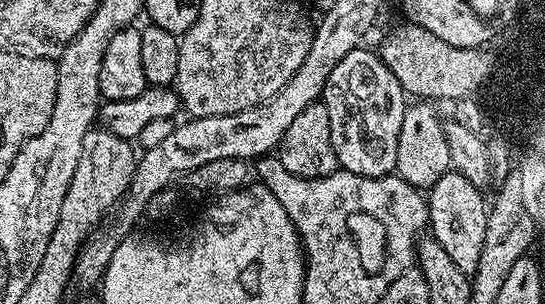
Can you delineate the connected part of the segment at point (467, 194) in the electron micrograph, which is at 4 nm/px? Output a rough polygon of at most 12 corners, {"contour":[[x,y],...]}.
{"contour":[[463,171],[427,190],[430,233],[458,271],[482,256],[489,206]]}

